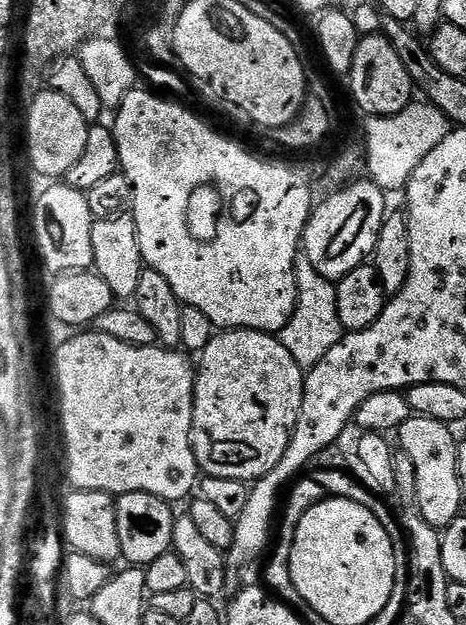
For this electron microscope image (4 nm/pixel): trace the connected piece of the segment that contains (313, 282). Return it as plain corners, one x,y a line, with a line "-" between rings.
300,254
295,259
295,285
297,286
297,302
289,322
278,333
279,340
293,354
293,362
297,362
305,370
310,370
337,346
345,333
341,326
341,318
337,314
337,290
332,281
317,274
317,266
309,262
309,258

